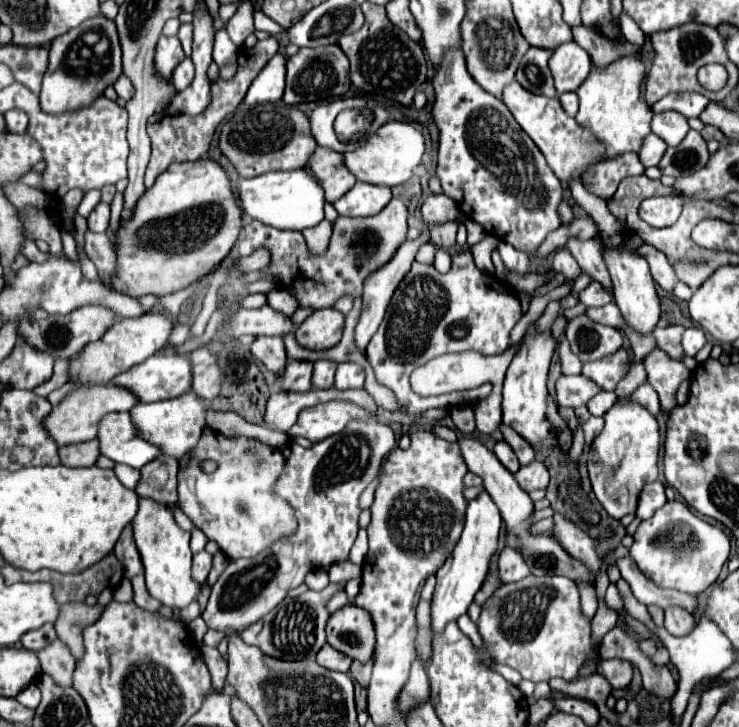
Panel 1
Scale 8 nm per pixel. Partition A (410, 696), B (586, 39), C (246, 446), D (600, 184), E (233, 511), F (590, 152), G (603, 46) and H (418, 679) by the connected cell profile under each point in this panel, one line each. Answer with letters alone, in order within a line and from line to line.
A H
B G
C E
D
F

